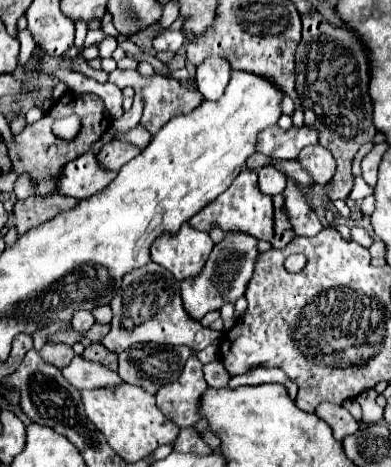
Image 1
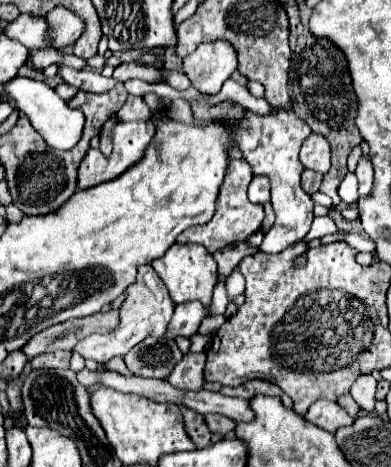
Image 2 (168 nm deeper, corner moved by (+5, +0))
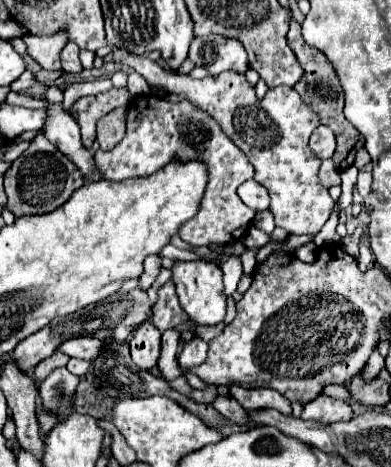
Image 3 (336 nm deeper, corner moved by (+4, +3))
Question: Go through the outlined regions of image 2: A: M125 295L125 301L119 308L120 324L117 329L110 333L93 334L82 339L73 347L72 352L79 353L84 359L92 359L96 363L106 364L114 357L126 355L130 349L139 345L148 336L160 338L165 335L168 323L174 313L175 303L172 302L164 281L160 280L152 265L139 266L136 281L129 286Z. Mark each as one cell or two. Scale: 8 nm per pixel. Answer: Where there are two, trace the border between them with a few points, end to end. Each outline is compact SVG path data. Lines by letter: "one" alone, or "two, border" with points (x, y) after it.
A: one

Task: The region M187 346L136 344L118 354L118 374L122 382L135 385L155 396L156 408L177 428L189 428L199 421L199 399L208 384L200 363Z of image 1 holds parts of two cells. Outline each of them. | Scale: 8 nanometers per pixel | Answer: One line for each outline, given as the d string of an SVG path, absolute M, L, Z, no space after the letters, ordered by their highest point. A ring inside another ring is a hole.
M136 344L118 354L118 374L122 382L135 385L150 395L157 394L163 385L178 381L192 350L187 346Z
M195 355L189 356L178 381L163 385L155 394L156 408L177 428L189 428L199 421L199 399L208 384Z

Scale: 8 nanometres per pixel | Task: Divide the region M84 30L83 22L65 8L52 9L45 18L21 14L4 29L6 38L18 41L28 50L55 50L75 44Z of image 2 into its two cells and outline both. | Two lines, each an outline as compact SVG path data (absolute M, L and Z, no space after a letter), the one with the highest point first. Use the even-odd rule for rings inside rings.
M65 8L52 9L45 19L49 29L47 46L55 50L75 44L84 30L82 20Z
M21 14L6 25L4 35L6 38L18 41L28 50L33 48L49 49L47 46L48 31L48 23L45 18Z

